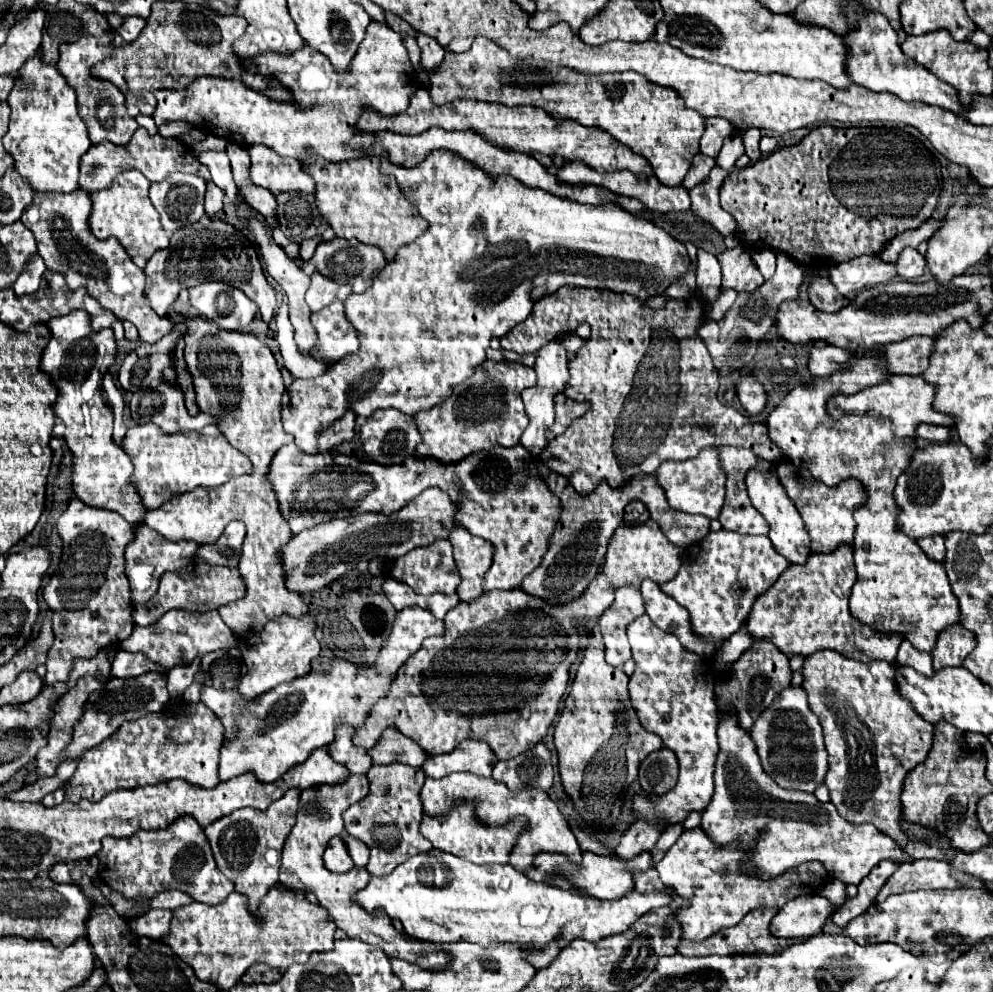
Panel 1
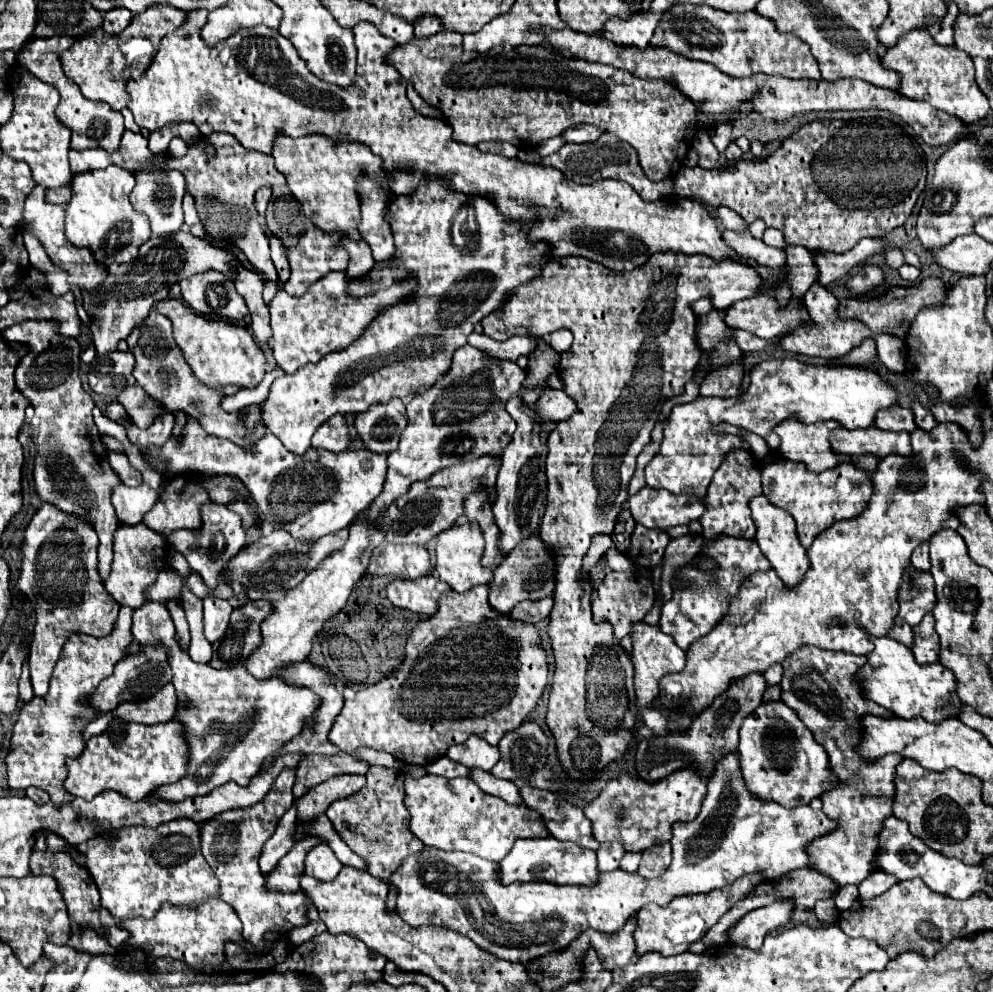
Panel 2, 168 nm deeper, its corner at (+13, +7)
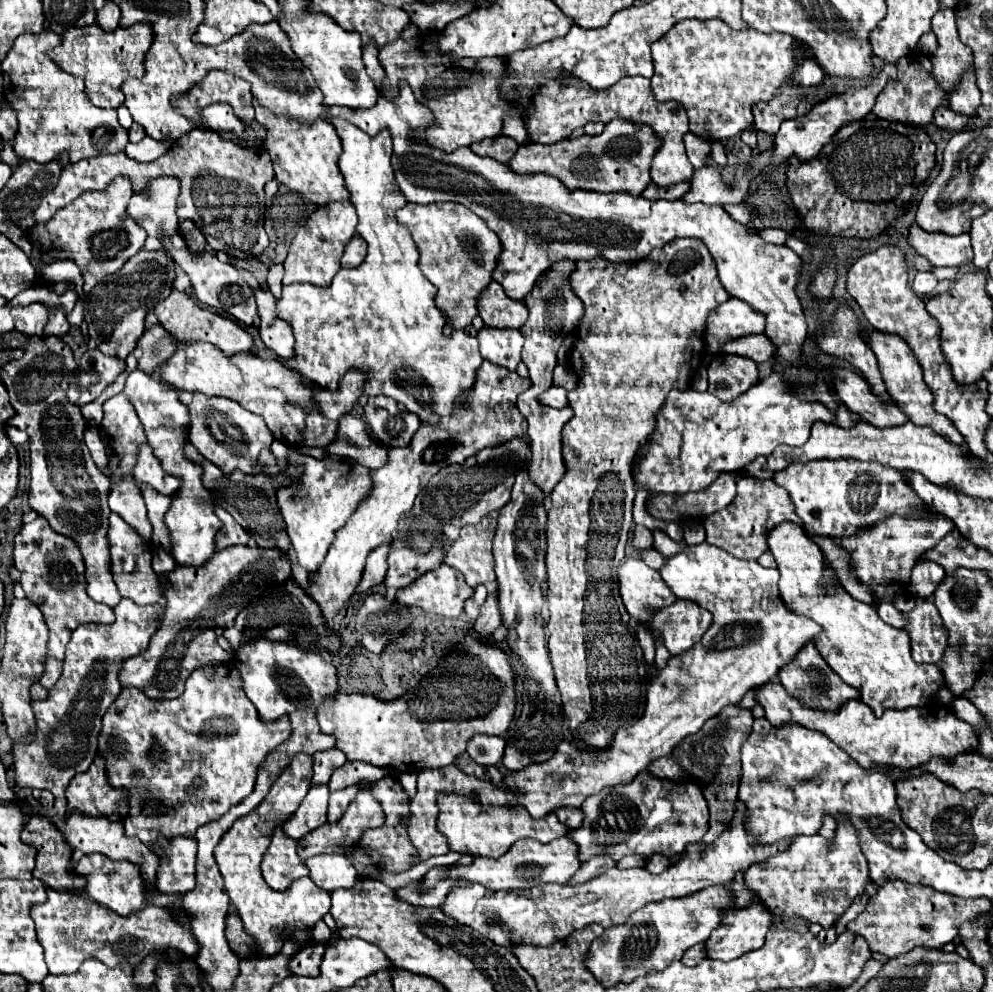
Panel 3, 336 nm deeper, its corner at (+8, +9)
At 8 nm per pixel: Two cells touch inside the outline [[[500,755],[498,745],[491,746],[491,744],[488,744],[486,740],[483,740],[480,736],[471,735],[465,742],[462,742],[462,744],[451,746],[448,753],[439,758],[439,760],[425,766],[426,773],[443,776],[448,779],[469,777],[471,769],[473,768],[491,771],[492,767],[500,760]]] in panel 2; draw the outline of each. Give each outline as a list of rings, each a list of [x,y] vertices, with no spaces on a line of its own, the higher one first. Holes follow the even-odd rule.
[[[471,735],[462,744],[451,746],[446,757],[467,766],[468,769],[478,768],[491,771],[500,760],[498,745],[491,746],[480,736]]]
[[[446,755],[442,756],[439,760],[436,760],[430,765],[425,766],[425,768],[426,773],[428,774],[443,776],[448,779],[469,777],[471,773],[471,769],[468,769],[467,766],[454,762],[454,760],[446,757]]]

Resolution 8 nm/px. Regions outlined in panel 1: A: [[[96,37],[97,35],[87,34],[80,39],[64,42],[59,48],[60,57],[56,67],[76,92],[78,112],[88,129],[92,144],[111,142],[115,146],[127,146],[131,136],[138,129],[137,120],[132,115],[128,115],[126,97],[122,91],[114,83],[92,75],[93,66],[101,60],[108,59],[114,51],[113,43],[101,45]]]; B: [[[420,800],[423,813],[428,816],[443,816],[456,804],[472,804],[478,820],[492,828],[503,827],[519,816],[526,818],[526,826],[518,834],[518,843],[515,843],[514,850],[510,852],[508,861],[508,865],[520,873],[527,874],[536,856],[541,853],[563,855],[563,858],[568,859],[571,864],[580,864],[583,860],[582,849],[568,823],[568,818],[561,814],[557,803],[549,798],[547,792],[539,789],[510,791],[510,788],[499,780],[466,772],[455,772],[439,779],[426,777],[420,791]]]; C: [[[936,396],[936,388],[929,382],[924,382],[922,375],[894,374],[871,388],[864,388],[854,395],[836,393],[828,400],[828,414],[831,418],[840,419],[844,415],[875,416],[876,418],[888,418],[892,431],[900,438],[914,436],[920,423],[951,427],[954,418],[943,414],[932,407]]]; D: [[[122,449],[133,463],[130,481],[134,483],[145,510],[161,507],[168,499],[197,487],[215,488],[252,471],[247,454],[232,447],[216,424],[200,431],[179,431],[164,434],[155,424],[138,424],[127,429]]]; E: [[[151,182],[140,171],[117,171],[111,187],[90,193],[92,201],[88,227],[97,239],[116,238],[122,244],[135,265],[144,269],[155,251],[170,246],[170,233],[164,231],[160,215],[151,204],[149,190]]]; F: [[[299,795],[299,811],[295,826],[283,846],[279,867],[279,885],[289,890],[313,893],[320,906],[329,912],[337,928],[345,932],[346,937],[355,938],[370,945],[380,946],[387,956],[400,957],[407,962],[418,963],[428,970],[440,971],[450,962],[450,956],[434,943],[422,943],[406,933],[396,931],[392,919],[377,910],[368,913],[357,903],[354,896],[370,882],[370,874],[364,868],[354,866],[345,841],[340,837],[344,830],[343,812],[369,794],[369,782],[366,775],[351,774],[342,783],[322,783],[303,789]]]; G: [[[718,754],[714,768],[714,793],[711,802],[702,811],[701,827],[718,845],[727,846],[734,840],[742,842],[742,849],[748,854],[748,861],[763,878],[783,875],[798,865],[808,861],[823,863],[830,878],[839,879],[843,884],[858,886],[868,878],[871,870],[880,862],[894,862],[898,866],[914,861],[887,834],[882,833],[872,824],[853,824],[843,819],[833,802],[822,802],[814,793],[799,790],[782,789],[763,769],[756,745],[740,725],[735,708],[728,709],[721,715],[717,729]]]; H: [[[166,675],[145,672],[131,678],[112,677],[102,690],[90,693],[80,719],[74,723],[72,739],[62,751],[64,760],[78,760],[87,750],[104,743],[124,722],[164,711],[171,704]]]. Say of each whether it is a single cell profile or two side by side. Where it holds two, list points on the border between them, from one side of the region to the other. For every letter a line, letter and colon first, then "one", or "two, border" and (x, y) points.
A: one
B: one
C: one
D: one
E: one
F: two, border (339, 836), (333, 837), (324, 848), (324, 865), (329, 870), (343, 873), (354, 866)
G: one
H: one

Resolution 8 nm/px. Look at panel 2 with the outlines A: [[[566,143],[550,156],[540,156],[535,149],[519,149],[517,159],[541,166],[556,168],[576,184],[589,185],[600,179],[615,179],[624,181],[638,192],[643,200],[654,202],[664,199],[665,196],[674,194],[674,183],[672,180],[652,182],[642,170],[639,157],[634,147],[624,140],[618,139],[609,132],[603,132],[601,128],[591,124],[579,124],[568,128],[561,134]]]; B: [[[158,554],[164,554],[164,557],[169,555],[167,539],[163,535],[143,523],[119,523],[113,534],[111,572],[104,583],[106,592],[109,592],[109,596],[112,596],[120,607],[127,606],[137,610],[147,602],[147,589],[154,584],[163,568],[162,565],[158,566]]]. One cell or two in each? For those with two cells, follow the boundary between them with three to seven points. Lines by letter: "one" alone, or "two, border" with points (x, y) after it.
A: two, border (603, 132), (591, 141), (566, 143)
B: one

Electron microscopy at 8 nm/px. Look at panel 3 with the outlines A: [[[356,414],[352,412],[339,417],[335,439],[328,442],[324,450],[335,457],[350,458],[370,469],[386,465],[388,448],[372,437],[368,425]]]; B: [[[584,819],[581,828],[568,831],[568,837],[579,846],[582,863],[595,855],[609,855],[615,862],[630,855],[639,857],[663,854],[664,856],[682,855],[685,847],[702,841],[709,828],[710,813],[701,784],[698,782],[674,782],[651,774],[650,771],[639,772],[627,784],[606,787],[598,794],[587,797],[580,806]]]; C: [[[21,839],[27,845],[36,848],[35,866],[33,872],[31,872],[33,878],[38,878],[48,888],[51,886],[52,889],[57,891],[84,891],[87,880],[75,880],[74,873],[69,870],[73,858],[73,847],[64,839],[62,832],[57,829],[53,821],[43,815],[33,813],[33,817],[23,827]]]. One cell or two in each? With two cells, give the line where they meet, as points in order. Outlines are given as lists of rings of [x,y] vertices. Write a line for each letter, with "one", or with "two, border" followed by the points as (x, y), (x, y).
A: one
B: one
C: one

